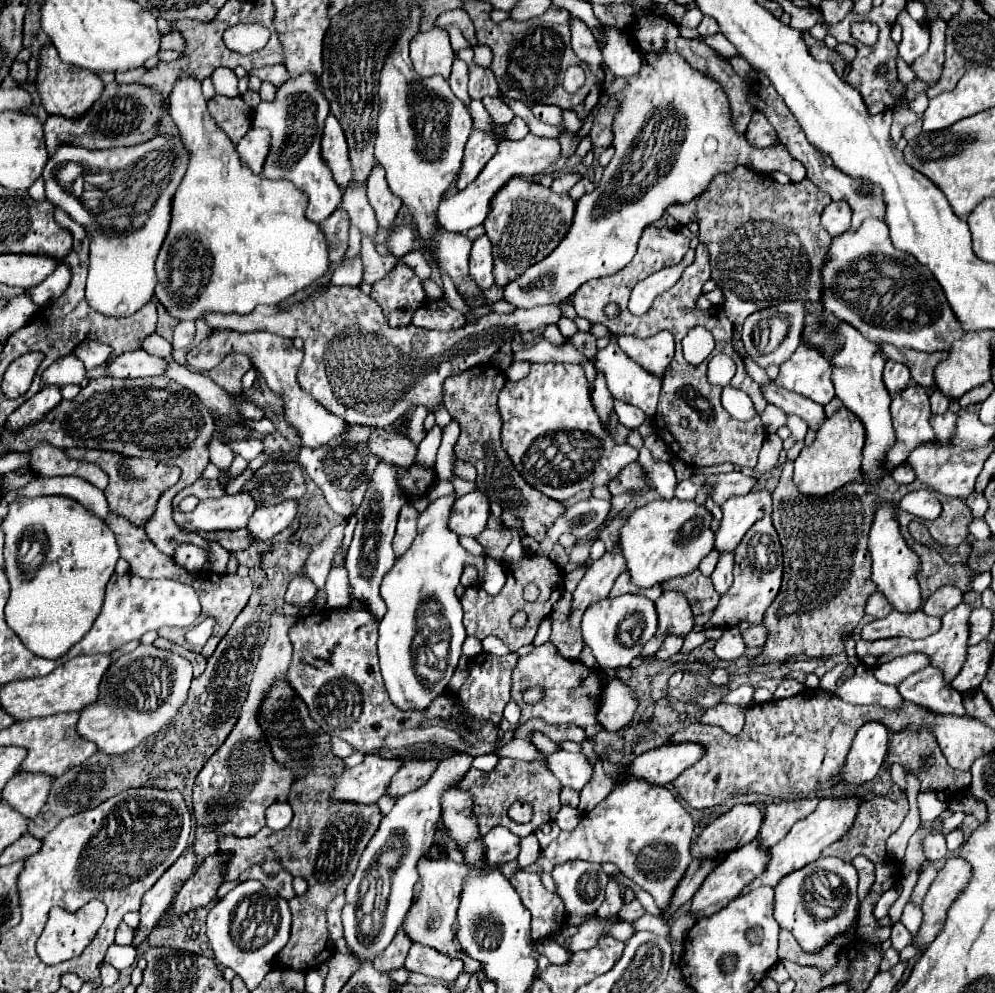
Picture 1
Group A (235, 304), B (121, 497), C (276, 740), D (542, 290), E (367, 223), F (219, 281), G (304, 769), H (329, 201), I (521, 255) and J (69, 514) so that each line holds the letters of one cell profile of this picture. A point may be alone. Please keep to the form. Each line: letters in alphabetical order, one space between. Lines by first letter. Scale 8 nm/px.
A F
B
C G
D
E
H
I
J

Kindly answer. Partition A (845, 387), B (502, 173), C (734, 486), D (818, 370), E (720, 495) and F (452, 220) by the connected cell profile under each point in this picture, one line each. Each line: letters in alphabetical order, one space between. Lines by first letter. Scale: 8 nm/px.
A
B F
C E
D

